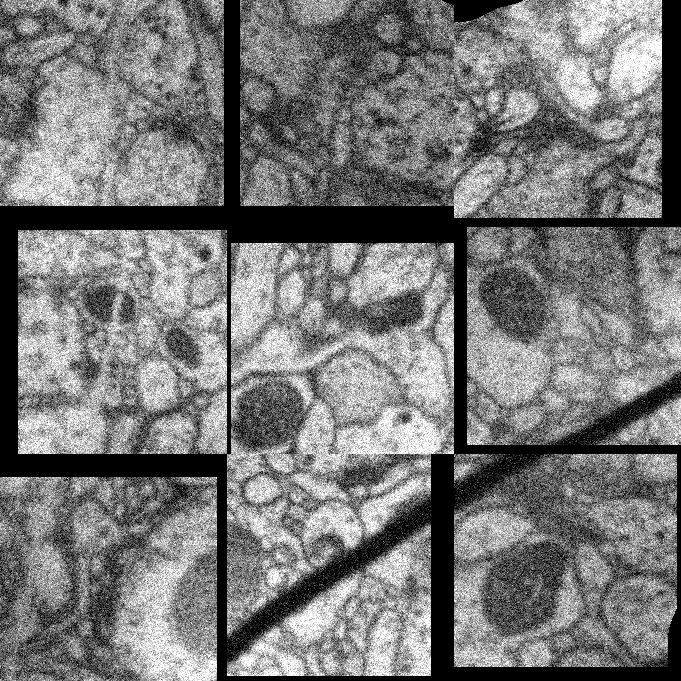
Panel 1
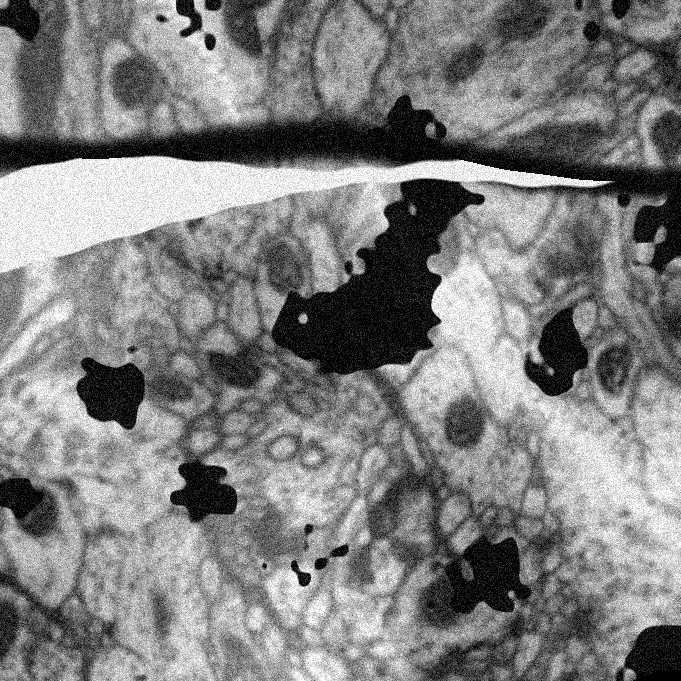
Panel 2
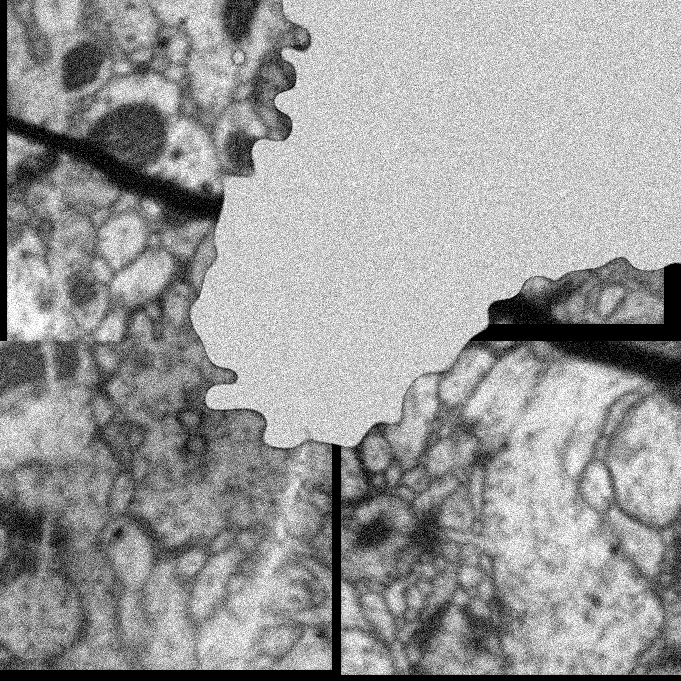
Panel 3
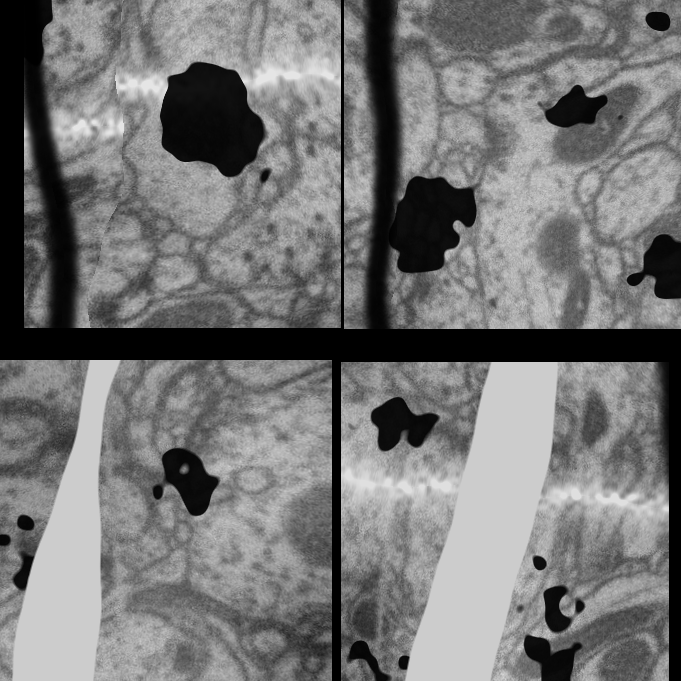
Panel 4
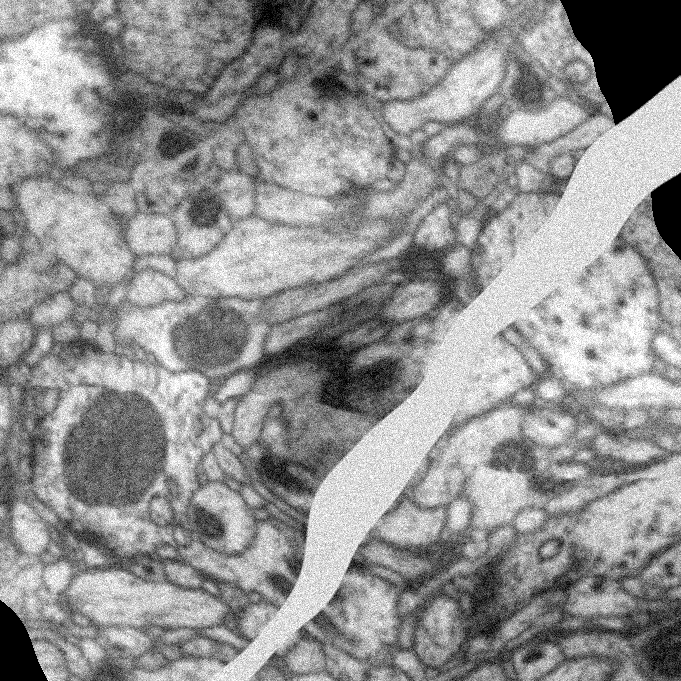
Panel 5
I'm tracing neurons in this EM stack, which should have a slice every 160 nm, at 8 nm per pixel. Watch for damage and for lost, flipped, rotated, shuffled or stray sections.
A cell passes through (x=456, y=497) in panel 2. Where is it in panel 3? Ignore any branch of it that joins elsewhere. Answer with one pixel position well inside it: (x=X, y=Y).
(x=378, y=452)

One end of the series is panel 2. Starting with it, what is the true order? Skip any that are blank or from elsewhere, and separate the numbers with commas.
2, 3, 4, 1, 5

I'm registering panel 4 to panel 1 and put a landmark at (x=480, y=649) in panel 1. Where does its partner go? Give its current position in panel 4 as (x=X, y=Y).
(x=544, y=187)

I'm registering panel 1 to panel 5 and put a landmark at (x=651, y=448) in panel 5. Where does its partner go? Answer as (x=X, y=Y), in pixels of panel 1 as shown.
(x=547, y=197)

